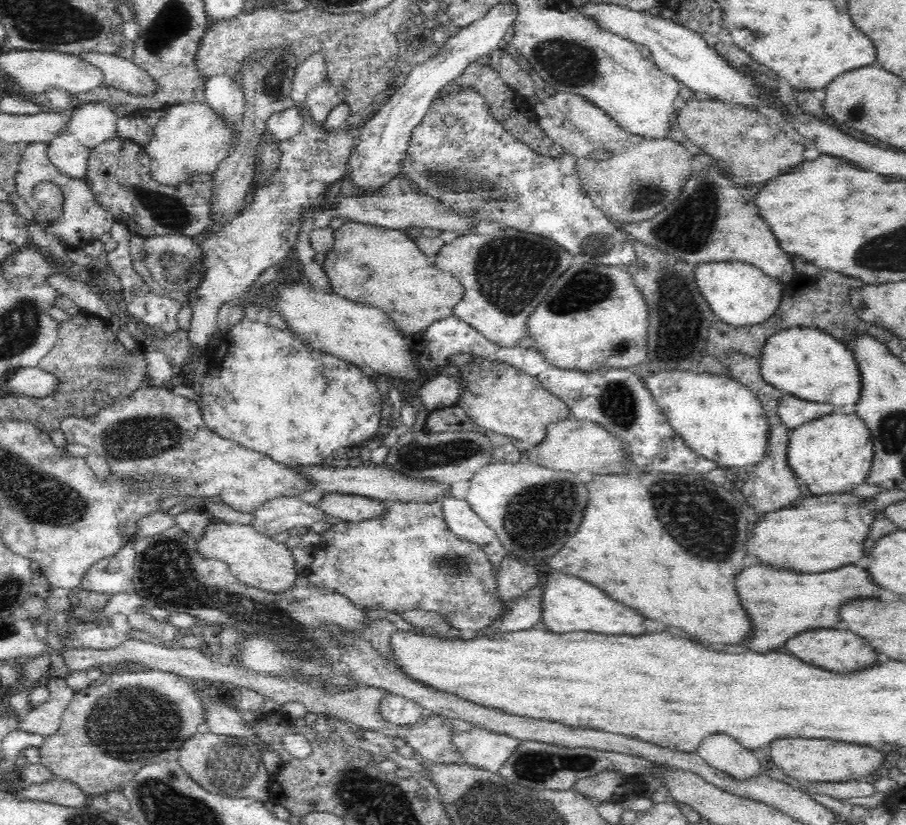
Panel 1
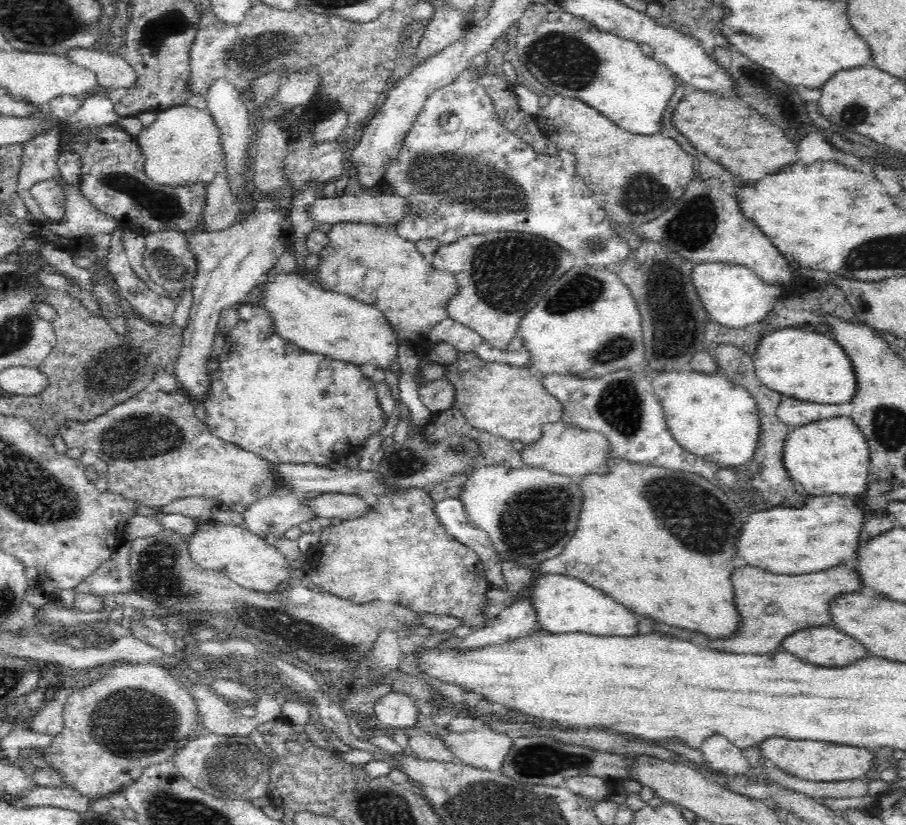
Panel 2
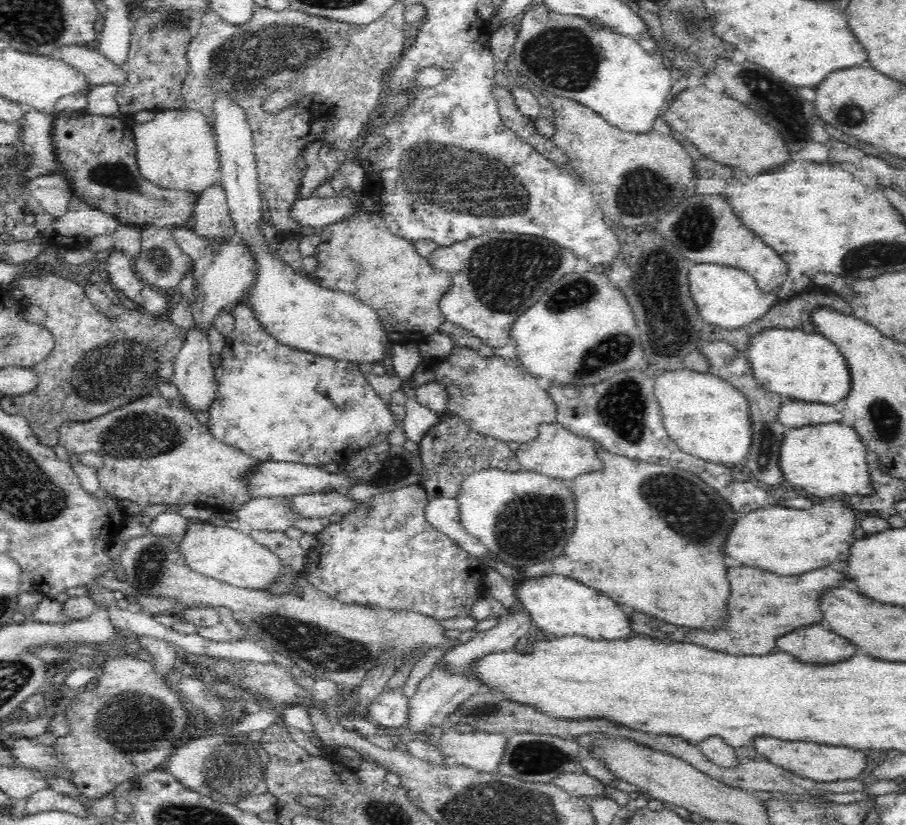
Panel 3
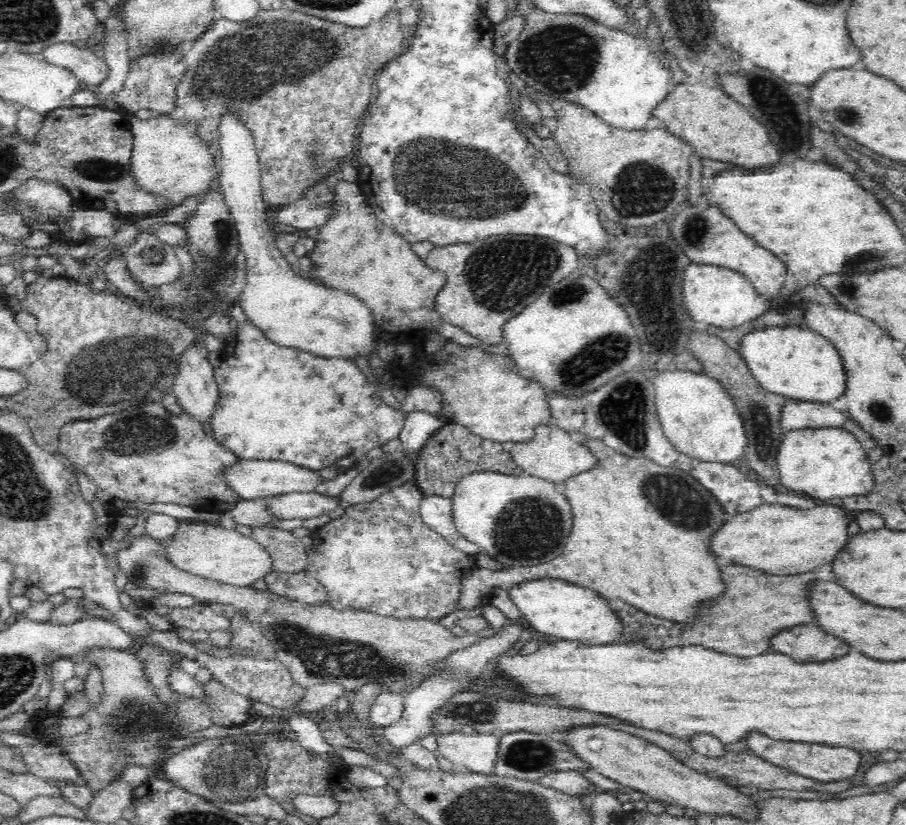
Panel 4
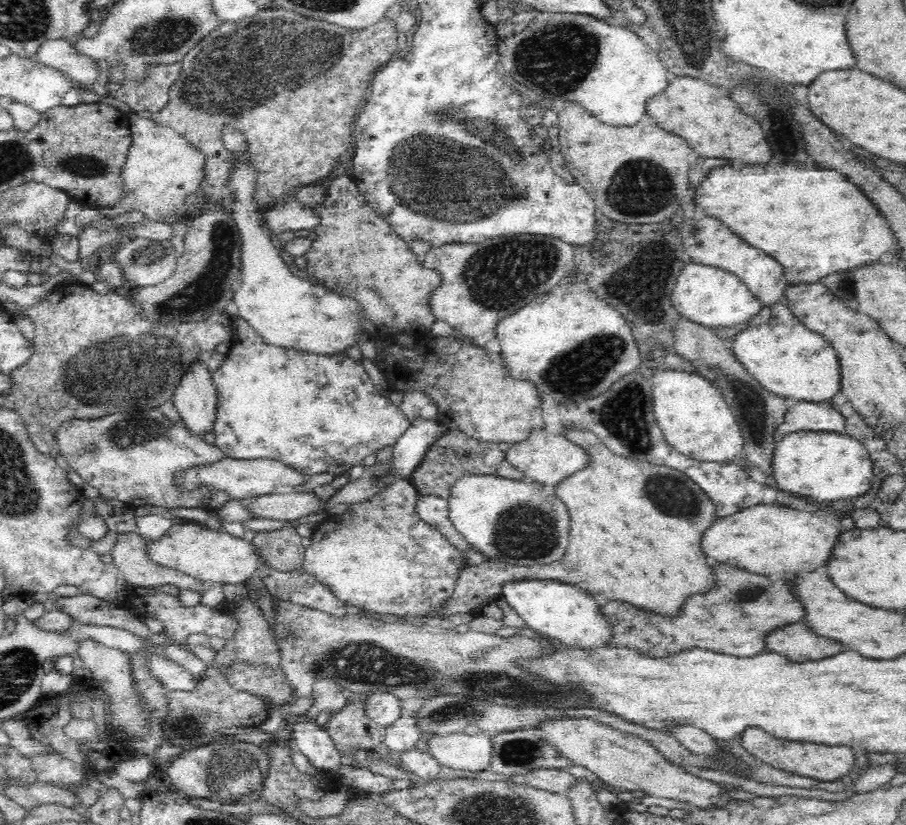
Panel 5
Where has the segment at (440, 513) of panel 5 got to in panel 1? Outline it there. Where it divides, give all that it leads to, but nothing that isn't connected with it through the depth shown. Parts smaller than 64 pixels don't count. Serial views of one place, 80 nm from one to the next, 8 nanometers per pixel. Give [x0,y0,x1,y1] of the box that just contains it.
[441,497,507,566]

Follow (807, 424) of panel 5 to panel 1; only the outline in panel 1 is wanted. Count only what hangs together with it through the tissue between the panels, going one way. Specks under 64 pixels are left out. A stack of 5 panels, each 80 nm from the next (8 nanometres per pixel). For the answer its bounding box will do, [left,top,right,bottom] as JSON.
[777,394,835,428]

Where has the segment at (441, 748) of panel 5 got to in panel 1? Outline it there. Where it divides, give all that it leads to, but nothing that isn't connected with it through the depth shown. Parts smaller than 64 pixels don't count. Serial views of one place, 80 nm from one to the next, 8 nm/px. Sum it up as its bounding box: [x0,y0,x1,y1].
[452,729,522,773]

